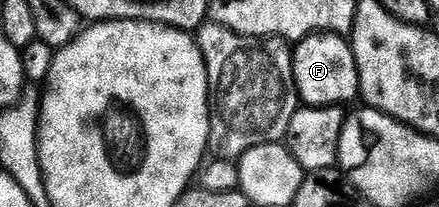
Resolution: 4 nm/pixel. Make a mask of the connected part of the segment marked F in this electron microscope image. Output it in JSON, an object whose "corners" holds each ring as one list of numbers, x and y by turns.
{"corners":[[314,33,297,42,294,49,294,85,302,96,301,104,336,105,346,107,349,101,358,101,358,68,353,44,336,33]]}

